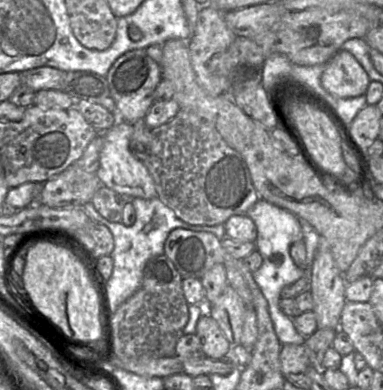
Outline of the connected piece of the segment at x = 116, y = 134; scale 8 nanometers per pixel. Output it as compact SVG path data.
M118 120L109 130L103 133L104 144L100 151L99 167L96 175L101 185L126 196L127 198L139 197L151 199L157 196L154 180L143 162L137 159L129 149L133 134L133 125L129 122Z

